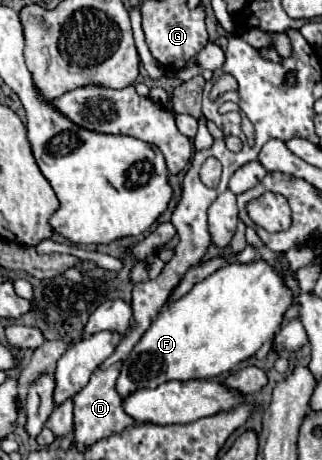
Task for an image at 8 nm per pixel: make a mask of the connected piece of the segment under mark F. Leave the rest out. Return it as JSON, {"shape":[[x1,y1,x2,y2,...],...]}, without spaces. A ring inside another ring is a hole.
{"shape":[[255,258,249,264,235,262,219,268,203,282,197,282,183,298,167,304,157,314,157,318,151,322,151,326,145,330,145,334,125,360,121,376,117,380,117,392,121,394,121,398,127,398,137,388,155,388,169,380,205,380,229,372,239,362,251,358,281,330,283,316,291,304,291,290,283,286,283,272,279,272,263,258]]}

